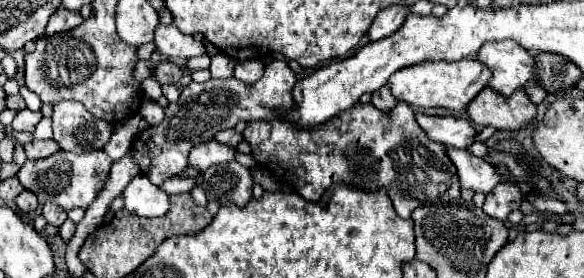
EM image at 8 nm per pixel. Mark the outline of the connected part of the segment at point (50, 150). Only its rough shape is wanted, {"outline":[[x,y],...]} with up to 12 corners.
{"outline":[[34,139],[26,145],[28,159],[50,157],[60,151],[54,139]]}

